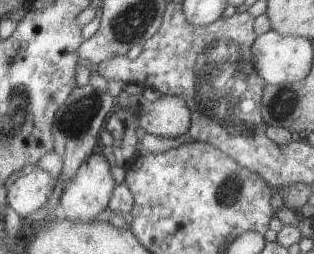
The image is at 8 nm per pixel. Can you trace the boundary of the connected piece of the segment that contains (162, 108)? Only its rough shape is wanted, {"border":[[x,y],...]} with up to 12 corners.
{"border":[[178,95],[142,99],[138,126],[148,134],[189,132],[192,111]]}

